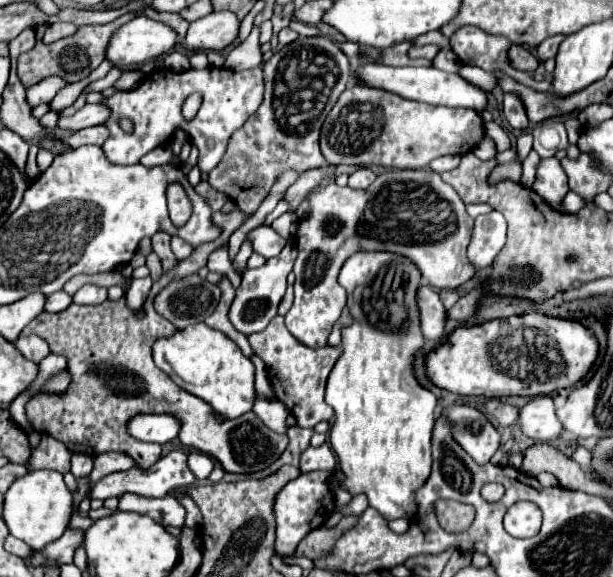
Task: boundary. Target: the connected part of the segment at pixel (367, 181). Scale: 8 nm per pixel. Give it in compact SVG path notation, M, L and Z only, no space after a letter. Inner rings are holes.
M361 169L361 171L355 171L351 177L349 177L349 187L351 189L367 189L373 181L375 181L375 171L373 169Z

